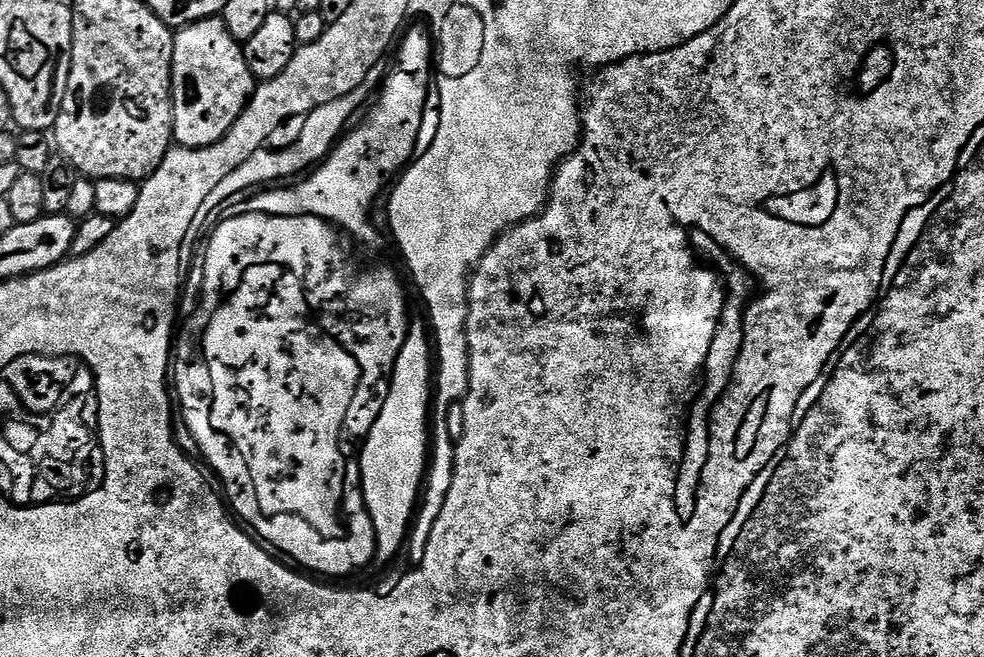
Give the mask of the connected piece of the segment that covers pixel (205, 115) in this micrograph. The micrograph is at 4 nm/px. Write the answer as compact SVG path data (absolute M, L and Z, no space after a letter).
M211 16L193 24L187 24L175 33L172 41L172 135L182 148L214 146L238 122L244 107L252 99L254 77L246 66L241 41L226 30L220 16Z

